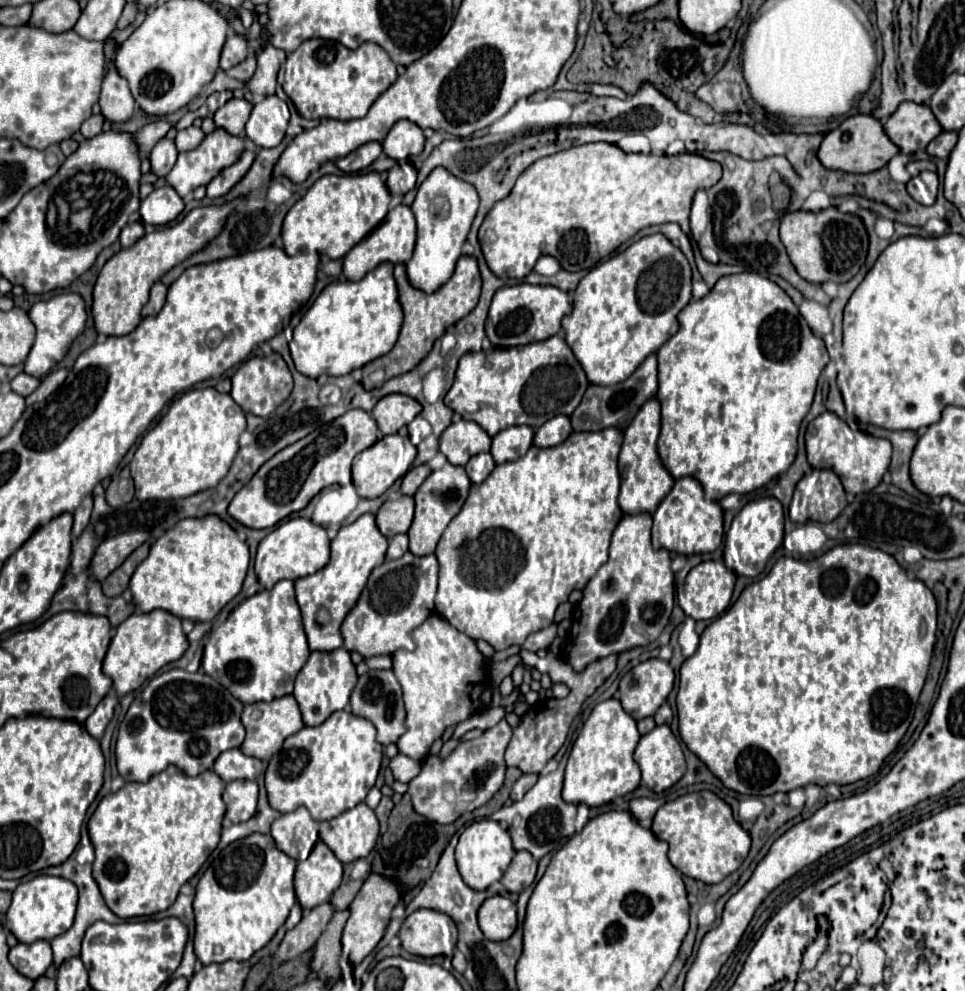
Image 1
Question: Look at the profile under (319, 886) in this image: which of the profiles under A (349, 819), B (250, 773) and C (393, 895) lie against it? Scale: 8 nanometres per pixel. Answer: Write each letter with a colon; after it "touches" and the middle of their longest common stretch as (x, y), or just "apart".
A: touches (332, 851)
B: apart
C: apart

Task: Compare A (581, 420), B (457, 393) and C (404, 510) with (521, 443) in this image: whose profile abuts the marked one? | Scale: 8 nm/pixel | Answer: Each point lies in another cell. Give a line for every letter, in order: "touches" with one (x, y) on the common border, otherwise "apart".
A: apart
B: touches (515, 425)
C: apart

